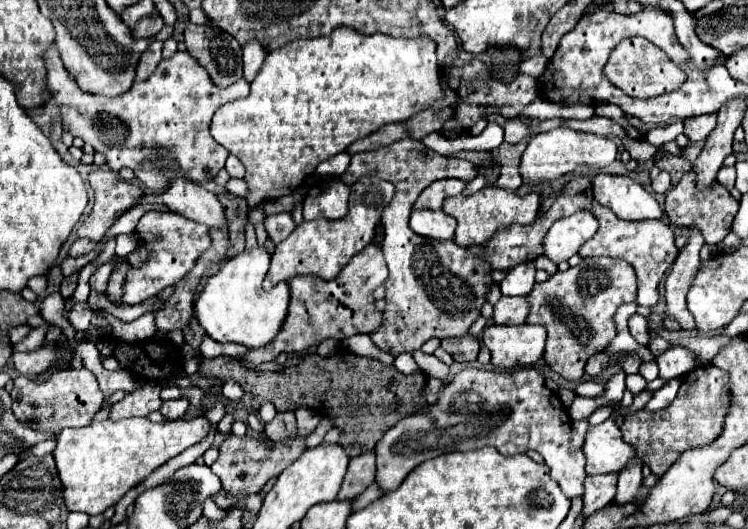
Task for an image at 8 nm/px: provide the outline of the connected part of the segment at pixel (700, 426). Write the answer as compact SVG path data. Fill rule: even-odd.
M715 365L697 367L685 375L679 395L675 401L661 411L639 411L625 419L621 425L623 441L629 443L637 457L651 467L655 475L667 473L667 469L679 459L687 449L709 445L715 441L723 429L723 419L729 405L729 375Z

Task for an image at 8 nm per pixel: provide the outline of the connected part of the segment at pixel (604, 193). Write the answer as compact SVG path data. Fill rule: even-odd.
M599 173L593 179L593 195L601 205L609 207L617 217L627 221L661 219L663 215L655 195L645 191L629 175Z

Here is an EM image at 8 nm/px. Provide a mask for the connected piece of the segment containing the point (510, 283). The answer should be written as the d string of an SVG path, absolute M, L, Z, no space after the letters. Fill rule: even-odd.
M517 265L513 267L507 277L501 281L503 295L527 295L535 283L535 265Z

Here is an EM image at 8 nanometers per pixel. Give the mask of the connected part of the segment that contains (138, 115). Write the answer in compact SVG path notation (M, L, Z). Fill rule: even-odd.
M55 43L47 45L43 59L47 69L47 89L59 107L63 131L93 145L97 153L105 155L109 169L119 171L121 167L129 167L145 187L165 187L161 173L153 169L153 161L149 161L149 153L145 153L145 145L169 145L177 157L177 165L181 165L181 169L185 169L185 173L189 173L197 183L211 181L219 169L225 167L229 151L213 141L209 135L209 123L223 101L249 95L249 81L239 79L237 83L219 89L191 53L177 51L173 57L163 59L147 81L135 83L125 97L105 101L105 97L93 97L77 87L65 71Z

